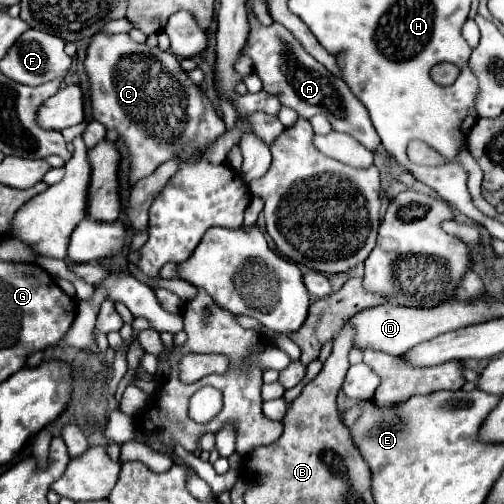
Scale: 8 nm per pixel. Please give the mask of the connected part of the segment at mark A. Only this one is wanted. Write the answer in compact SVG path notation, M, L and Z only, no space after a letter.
M248 10L248 22L250 22L250 34L242 48L242 54L252 58L256 74L264 82L264 90L278 100L282 100L284 106L296 110L300 118L312 118L314 114L324 114L332 122L334 130L344 132L352 138L356 138L362 146L368 150L376 150L380 144L380 138L370 122L368 110L364 104L350 92L346 82L338 76L332 76L318 60L314 60L294 38L294 34L284 28L278 22L272 22L270 26L264 26L258 22L256 14Z

